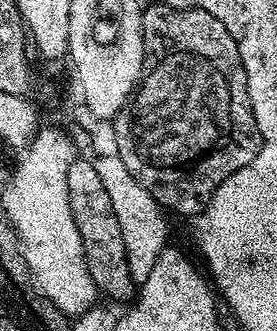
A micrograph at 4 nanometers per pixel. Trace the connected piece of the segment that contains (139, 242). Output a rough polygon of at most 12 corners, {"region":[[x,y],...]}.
{"region":[[135,176],[105,178],[129,275],[147,280],[170,241],[167,214]]}

